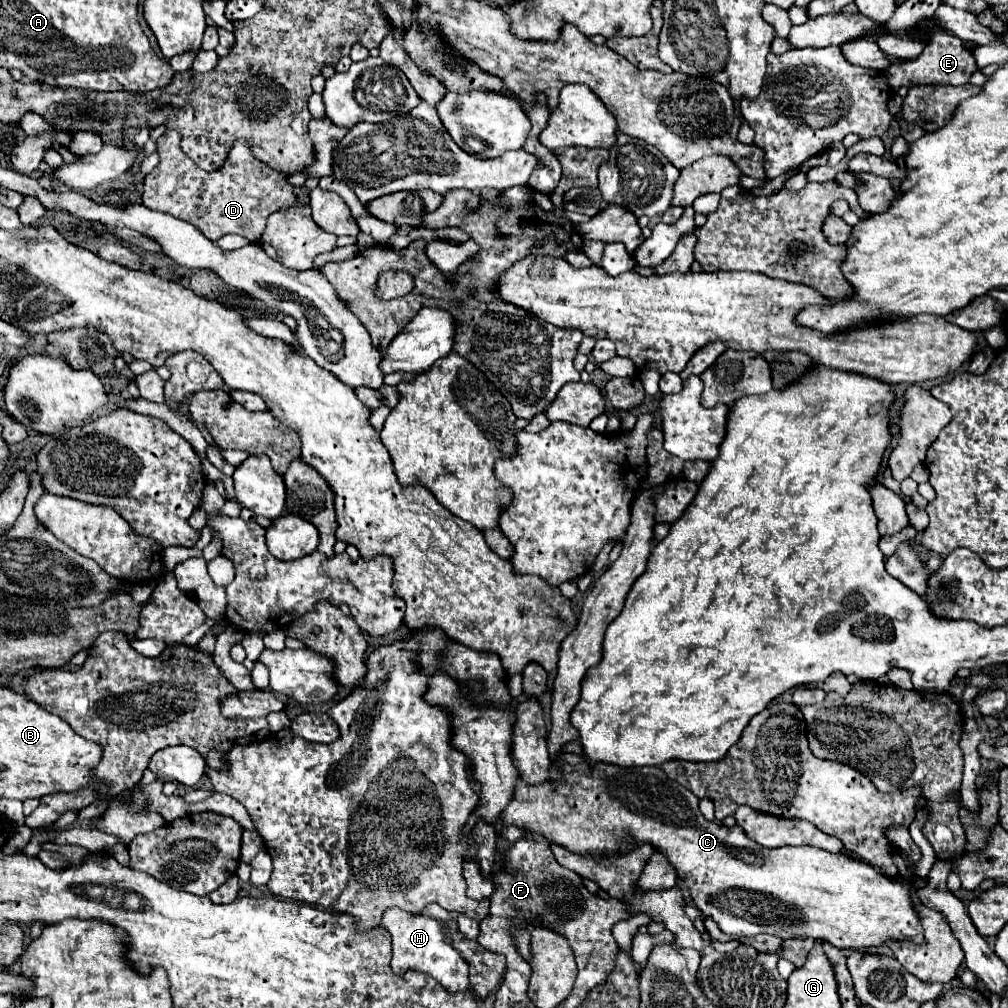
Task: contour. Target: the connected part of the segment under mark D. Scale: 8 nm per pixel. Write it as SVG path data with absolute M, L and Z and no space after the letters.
M167 130L159 136L157 150L161 162L145 178L143 204L197 226L213 242L225 234L239 234L249 242L259 242L267 216L283 208L309 204L309 190L305 186L291 186L287 172L277 172L257 160L247 140L237 142L225 164L213 172L201 170L185 156L177 130Z

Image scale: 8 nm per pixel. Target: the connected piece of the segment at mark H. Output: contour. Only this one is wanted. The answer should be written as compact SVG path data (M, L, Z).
M389 908L385 910L381 926L391 934L391 968L395 974L405 974L407 970L421 970L437 978L449 992L469 988L469 966L463 956L453 950L449 942L445 942L441 924L435 918L429 918L425 914L409 914L401 908Z

